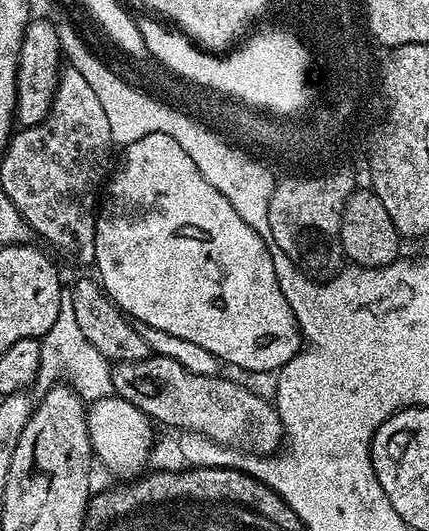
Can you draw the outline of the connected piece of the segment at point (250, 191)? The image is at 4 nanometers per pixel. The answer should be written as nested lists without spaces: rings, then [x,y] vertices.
[[[62,24],[63,56],[69,62],[70,68],[81,71],[82,77],[93,87],[93,92],[101,102],[101,107],[109,119],[109,131],[112,142],[116,146],[126,147],[132,145],[137,139],[145,135],[169,135],[169,139],[177,139],[181,143],[181,148],[185,150],[185,155],[197,163],[197,171],[205,175],[229,203],[233,203],[233,211],[249,223],[249,227],[257,230],[264,228],[267,216],[269,215],[269,199],[271,191],[275,188],[276,178],[271,178],[271,173],[254,156],[245,158],[239,155],[238,151],[231,152],[226,145],[220,144],[210,133],[204,132],[201,128],[196,128],[186,117],[180,117],[177,113],[172,113],[170,109],[164,109],[154,101],[148,101],[147,97],[142,97],[139,93],[134,93],[125,85],[119,84],[115,77],[111,77],[106,69],[100,68],[99,62],[88,53],[84,52],[83,45],[67,25]]]

